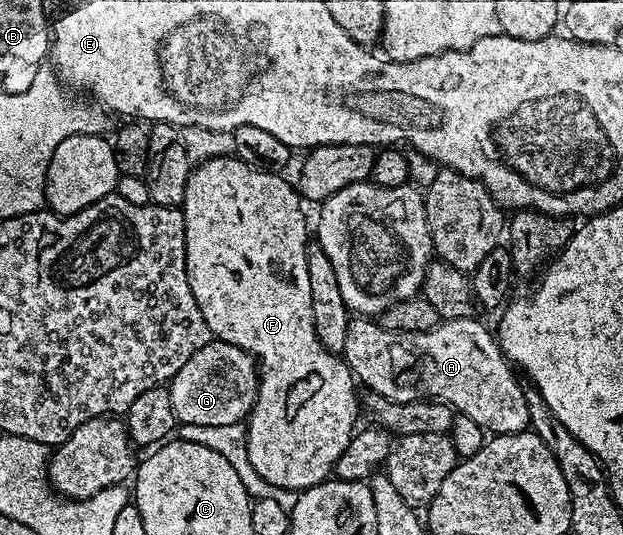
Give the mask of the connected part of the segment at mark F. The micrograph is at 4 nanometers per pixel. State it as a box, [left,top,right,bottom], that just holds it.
[181,157,361,492]

